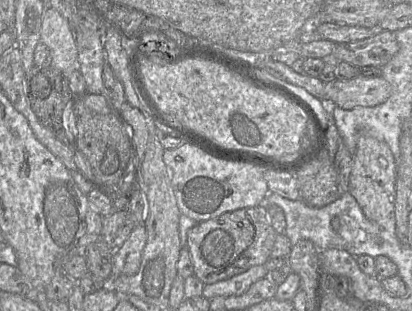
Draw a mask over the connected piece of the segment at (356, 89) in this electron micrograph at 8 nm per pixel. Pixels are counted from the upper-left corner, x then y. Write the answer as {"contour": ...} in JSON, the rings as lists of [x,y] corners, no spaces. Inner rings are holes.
{"contour":[[[382,76],[358,77],[325,83],[323,101],[345,110],[384,103],[391,95],[391,85]]]}

